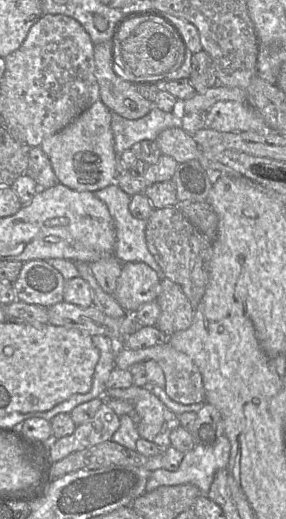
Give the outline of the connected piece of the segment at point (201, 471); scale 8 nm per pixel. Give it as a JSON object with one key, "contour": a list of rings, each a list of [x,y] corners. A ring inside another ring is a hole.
{"contour":[[[225,435],[214,446],[195,445],[192,450],[184,454],[177,471],[168,471],[162,468],[151,472],[150,479],[146,484],[146,492],[151,492],[161,486],[193,484],[199,488],[202,496],[207,496],[216,472],[228,468],[230,451],[231,444]]]}

